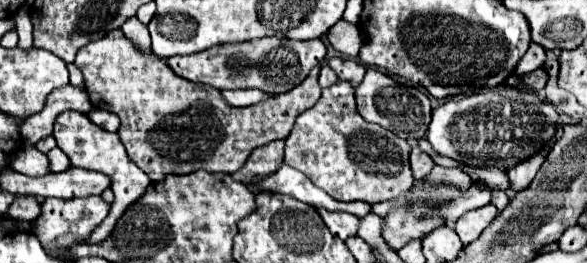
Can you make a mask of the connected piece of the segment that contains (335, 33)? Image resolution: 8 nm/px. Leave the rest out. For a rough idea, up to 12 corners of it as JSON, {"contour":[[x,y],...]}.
{"contour":[[341,19],[326,39],[342,55],[356,57],[362,47],[358,25]]}

